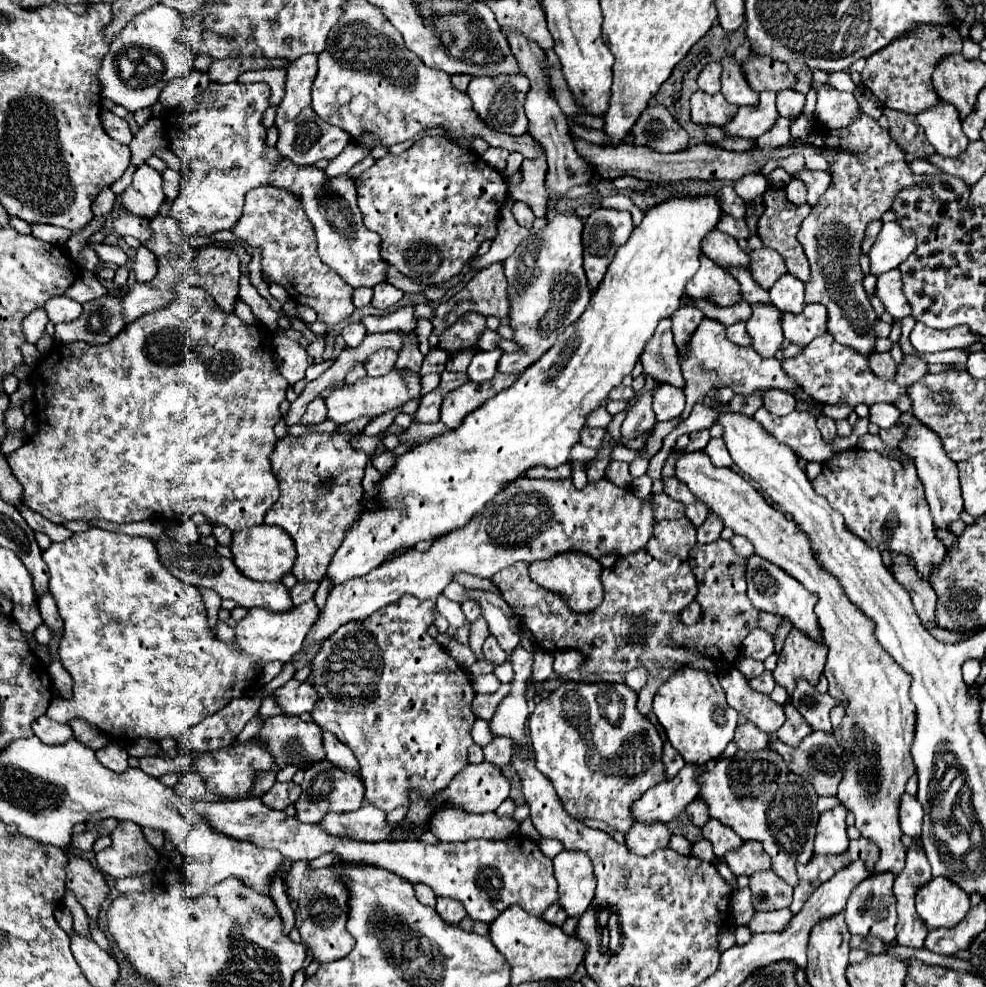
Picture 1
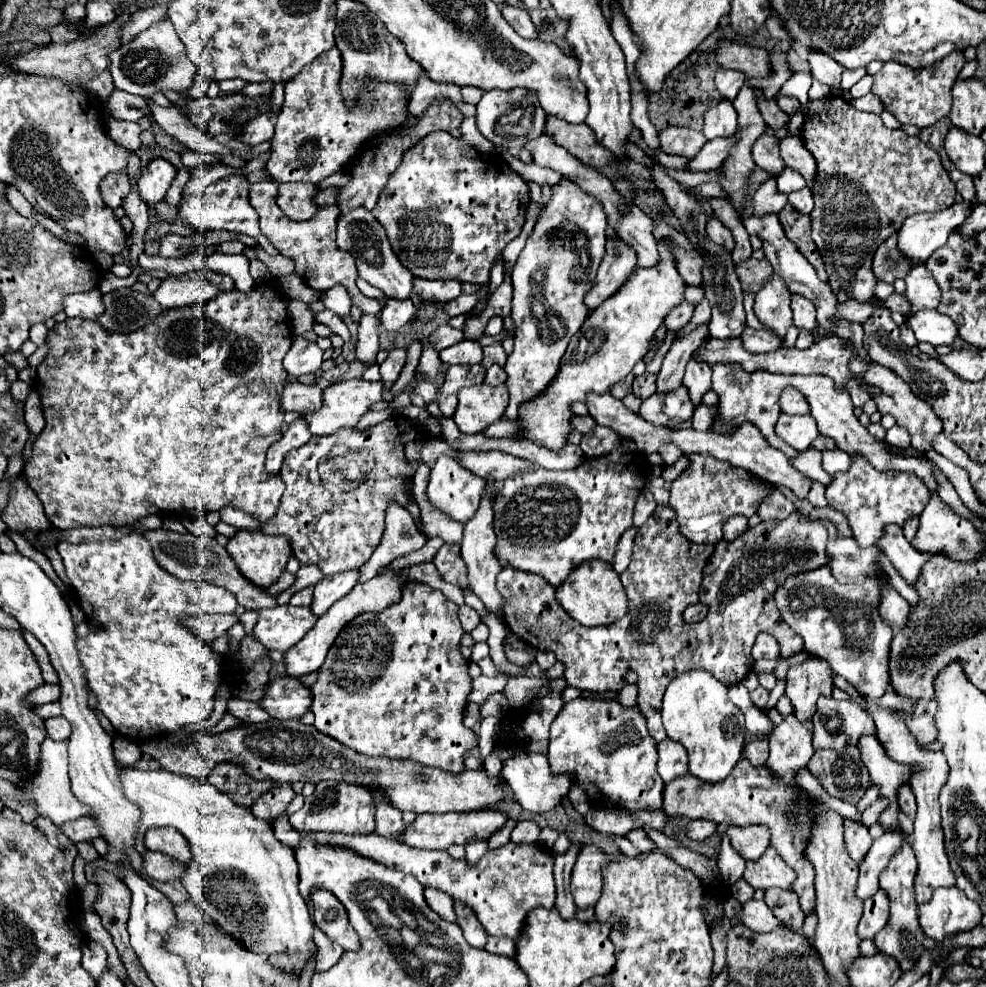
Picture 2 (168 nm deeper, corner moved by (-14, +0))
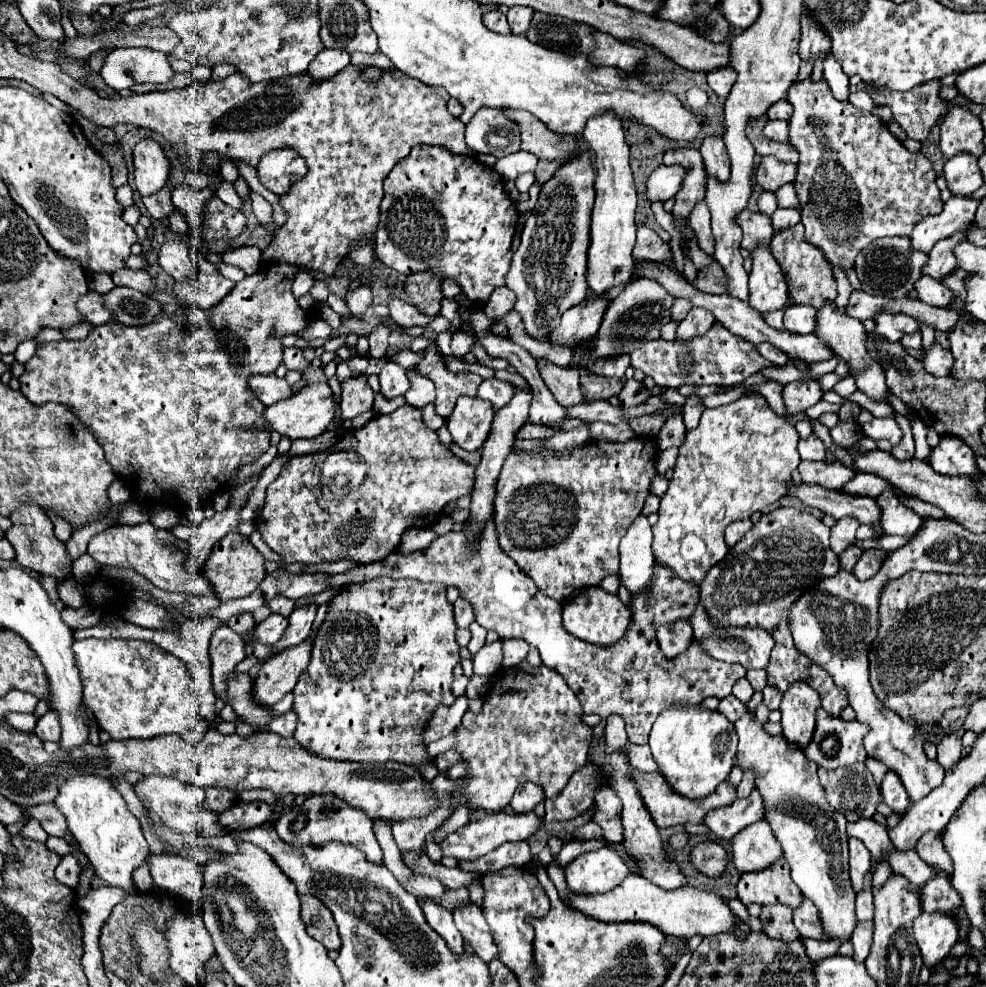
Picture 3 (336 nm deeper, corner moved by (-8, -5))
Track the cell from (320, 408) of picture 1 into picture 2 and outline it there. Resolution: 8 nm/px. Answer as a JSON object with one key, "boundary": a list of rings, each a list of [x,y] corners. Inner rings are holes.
{"boundary":[[[300,382],[288,384],[282,394],[282,410],[296,410],[298,414],[318,412],[322,408],[322,388],[306,386]]]}

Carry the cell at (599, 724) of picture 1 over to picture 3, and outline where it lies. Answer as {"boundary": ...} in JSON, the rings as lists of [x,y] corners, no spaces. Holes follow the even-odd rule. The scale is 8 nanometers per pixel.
{"boundary":[[[604,741],[598,743],[598,747],[592,751],[592,761],[598,765],[598,767],[614,767],[614,777],[608,779],[608,785],[618,793],[618,797],[622,799],[622,825],[624,825],[624,841],[622,841],[622,847],[626,849],[624,853],[630,855],[636,865],[638,865],[638,873],[642,877],[646,877],[648,881],[652,881],[654,885],[658,887],[664,887],[664,891],[674,891],[674,889],[680,889],[680,887],[686,887],[688,881],[686,881],[686,875],[682,873],[682,869],[676,865],[676,861],[664,851],[662,847],[662,837],[658,833],[658,827],[652,823],[652,817],[648,815],[648,811],[644,809],[642,805],[642,799],[640,795],[636,795],[636,787],[632,783],[632,779],[628,777],[632,767],[626,759],[624,753],[616,753],[616,755],[604,755]]]}

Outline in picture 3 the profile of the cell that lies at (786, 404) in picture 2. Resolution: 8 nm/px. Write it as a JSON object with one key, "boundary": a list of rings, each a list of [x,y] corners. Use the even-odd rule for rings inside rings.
{"boundary":[[[814,379],[792,381],[784,387],[784,403],[790,415],[802,413],[822,399],[822,387]]]}

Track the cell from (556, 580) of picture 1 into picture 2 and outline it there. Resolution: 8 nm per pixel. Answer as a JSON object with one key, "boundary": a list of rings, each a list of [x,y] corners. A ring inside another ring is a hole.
{"boundary":[[[586,560],[582,566],[578,566],[558,588],[556,588],[556,600],[562,604],[562,608],[580,624],[584,626],[602,626],[616,622],[626,614],[628,600],[626,590],[620,582],[620,574],[602,560]]]}

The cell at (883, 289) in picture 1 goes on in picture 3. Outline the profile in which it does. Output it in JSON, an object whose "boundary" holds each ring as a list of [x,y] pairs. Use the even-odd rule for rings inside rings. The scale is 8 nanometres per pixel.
{"boundary":[[[920,277],[916,281],[916,291],[920,295],[920,301],[924,301],[932,307],[948,307],[954,301],[954,293],[936,279]]]}

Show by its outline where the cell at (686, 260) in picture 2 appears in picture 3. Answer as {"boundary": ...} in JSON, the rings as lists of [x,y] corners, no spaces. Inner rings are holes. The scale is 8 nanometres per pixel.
{"boundary":[[[650,227],[638,229],[638,239],[632,249],[634,261],[672,261],[672,251],[666,241],[662,241]]]}

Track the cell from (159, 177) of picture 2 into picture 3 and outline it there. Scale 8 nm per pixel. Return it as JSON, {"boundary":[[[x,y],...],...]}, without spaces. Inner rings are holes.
{"boundary":[[[142,139],[134,147],[134,177],[142,197],[160,191],[166,183],[170,161],[154,139]]]}

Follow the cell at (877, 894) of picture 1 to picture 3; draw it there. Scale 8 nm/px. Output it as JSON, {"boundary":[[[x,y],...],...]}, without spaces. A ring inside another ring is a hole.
{"boundary":[[[866,921],[866,923],[860,923],[856,925],[854,933],[852,933],[852,945],[854,945],[854,955],[852,959],[862,963],[866,961],[868,953],[870,953],[870,947],[872,947],[872,921]]]}

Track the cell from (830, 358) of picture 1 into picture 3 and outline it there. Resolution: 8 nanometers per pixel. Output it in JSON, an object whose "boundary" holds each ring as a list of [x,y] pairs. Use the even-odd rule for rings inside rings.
{"boundary":[[[714,323],[706,335],[692,337],[688,341],[648,341],[630,355],[630,365],[644,375],[652,377],[660,387],[680,385],[732,385],[754,375],[758,369],[768,367],[754,345],[738,335],[732,335],[722,323]]]}

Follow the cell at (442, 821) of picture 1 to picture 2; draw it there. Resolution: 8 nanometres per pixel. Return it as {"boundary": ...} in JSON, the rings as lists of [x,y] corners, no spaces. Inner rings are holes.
{"boundary":[[[472,838],[466,842],[466,860],[470,862],[478,862],[478,858],[482,858],[482,854],[488,850],[488,840],[478,840]]]}

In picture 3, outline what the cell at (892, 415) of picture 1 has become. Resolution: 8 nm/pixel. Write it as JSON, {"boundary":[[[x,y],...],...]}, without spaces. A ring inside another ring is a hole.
{"boundary":[[[874,417],[872,421],[864,423],[860,427],[862,435],[874,439],[874,441],[880,441],[880,439],[886,439],[890,441],[892,445],[898,445],[902,441],[902,429],[898,427],[898,423],[892,419],[892,417]]]}

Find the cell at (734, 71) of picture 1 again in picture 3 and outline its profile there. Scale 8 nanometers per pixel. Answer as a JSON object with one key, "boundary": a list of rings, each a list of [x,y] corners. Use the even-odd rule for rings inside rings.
{"boundary":[[[768,121],[764,127],[764,135],[772,141],[786,143],[788,141],[788,123],[786,121]]]}

